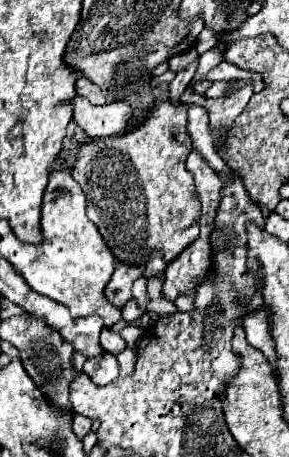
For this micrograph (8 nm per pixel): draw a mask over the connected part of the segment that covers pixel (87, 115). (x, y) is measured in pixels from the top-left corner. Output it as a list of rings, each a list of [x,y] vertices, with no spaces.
[[[74,97],[72,105],[74,105],[72,121],[92,139],[124,133],[124,127],[128,125],[132,113],[132,109],[122,101],[94,107],[88,99]]]

